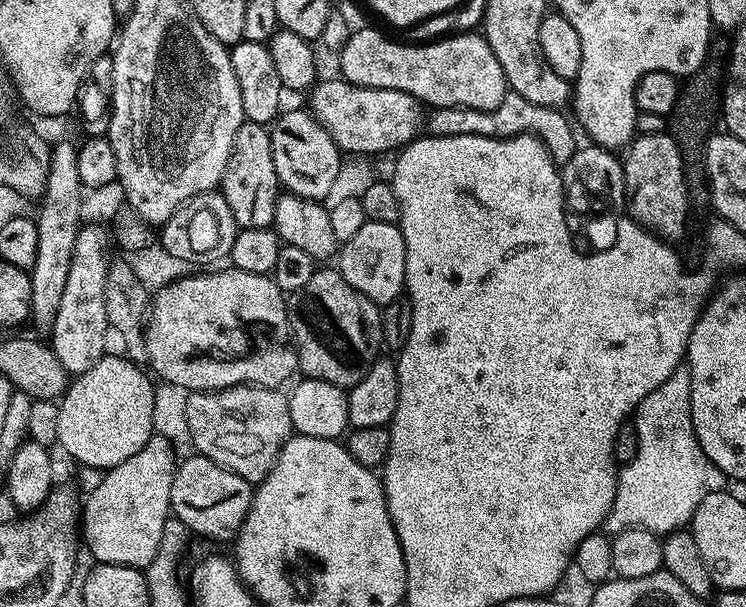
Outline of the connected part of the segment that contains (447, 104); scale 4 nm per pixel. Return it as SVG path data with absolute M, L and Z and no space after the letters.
M360 28L351 33L344 48L339 49L340 72L343 79L363 88L382 90L402 90L410 94L421 105L432 108L473 108L492 112L508 95L510 89L504 76L503 67L495 57L494 50L480 34L448 34L443 38L427 42L407 42L399 44L388 36L383 36L376 28Z

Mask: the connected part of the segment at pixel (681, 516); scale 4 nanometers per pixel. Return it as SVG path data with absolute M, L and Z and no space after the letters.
M676 367L674 374L670 374L670 378L666 378L666 382L662 382L662 386L658 386L658 390L650 390L650 394L646 394L646 398L642 398L642 402L636 407L634 413L634 423L638 430L638 454L634 458L634 462L623 465L619 469L616 477L616 497L612 503L612 510L608 513L608 519L606 521L607 527L612 527L612 530L619 530L621 528L645 528L657 534L666 534L670 531L680 530L685 526L691 525L694 510L698 510L698 502L702 502L702 498L707 498L709 494L725 491L726 477L722 470L718 470L718 466L714 466L714 462L710 462L710 458L706 458L706 454L694 434L692 407L690 406L690 374L688 373L687 367Z

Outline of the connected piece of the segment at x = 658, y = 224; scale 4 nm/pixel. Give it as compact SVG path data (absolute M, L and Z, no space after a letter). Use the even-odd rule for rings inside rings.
M668 132L641 133L635 137L625 155L624 177L629 193L628 210L641 227L661 239L676 242L683 236L688 222L688 188L684 172L684 153Z

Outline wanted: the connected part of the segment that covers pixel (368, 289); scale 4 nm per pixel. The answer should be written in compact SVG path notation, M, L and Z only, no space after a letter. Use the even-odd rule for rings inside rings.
M369 220L358 234L354 234L354 238L350 238L350 242L342 245L338 252L339 260L338 270L342 278L346 278L358 294L366 294L366 298L381 306L401 299L405 291L406 246L397 225Z

